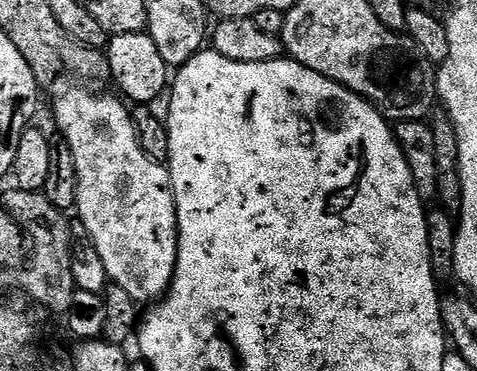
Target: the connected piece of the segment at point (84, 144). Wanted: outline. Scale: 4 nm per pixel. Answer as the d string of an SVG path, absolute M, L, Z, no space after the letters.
M75 87L79 88L65 93L56 102L55 124L59 127L58 135L73 154L75 208L79 220L87 231L84 232L86 239L91 240L97 254L101 254L108 281L121 286L136 305L150 305L166 295L177 266L179 227L175 196L171 192L171 173L166 163L145 154L139 145L139 131L135 128L132 109L118 95L98 96L95 92L86 92L83 89L86 87Z

